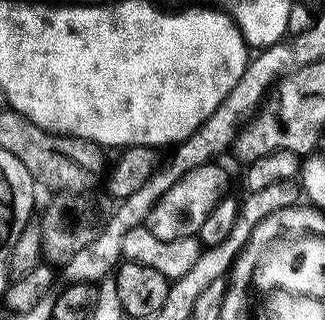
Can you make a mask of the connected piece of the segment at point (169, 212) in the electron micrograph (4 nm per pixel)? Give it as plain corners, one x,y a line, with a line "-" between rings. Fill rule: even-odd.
211,161
198,168
190,169
178,182
171,185
166,193
162,194
146,222
154,237
162,237
162,241
174,241
199,236
202,225
208,220
210,213
214,213
214,209
229,194
228,171
218,164
220,163

